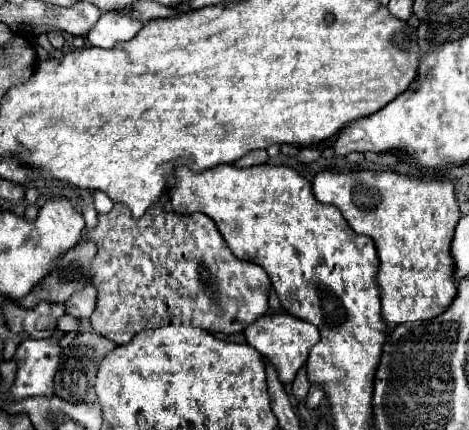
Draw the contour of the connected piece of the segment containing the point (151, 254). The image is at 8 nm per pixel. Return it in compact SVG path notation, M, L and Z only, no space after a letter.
M117 202L111 212L99 214L95 228L83 228L81 240L91 240L97 246L97 254L91 260L91 284L97 288L97 306L91 314L91 326L97 334L113 340L117 346L131 342L141 330L167 324L195 326L205 332L227 336L243 332L269 308L267 294L271 280L267 272L255 262L237 258L225 244L215 222L205 214L181 216L177 212L153 208L135 220L131 210Z

